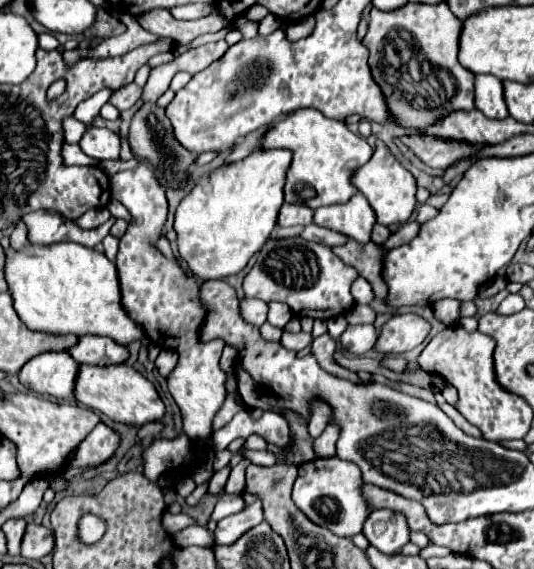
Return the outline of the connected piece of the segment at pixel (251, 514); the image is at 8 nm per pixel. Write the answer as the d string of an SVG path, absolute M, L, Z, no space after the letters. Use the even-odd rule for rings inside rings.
M256 499L255 503L251 503L245 511L237 513L237 515L229 515L225 519L221 519L217 523L217 529L213 531L215 535L215 543L221 545L229 545L235 543L245 531L249 531L251 527L259 525L264 520L263 507L261 507L261 499Z

